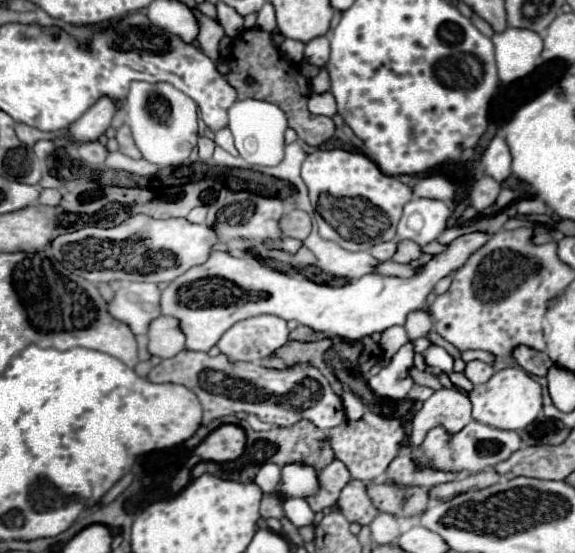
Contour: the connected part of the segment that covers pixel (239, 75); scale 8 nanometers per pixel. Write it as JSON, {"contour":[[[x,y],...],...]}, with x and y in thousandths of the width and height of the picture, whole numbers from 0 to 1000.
{"contour":[[[440,49],[426,60],[416,60],[405,71],[402,96],[398,96],[402,128],[395,136],[395,146],[412,165],[412,179],[426,179],[433,172],[450,183],[478,186],[499,208],[503,230],[517,241],[517,248],[541,266],[555,266],[562,255],[569,255],[583,241],[583,226],[576,212],[541,208],[534,201],[534,179],[541,172],[537,143],[523,139],[510,118],[513,114],[503,114],[499,103],[485,89],[475,85],[468,60]]]}

